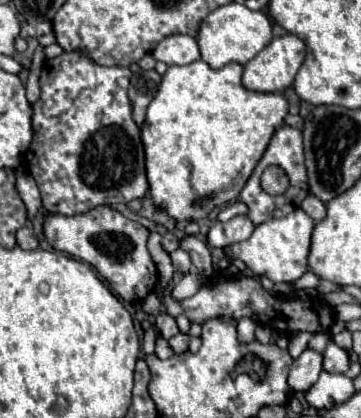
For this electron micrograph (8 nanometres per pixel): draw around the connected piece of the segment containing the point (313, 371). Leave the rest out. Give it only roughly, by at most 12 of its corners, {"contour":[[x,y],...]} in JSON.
{"contour":[[304,350],[292,364],[288,384],[306,392],[322,370],[322,354]]}

